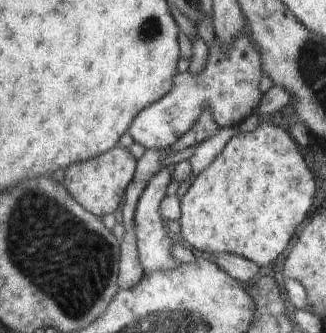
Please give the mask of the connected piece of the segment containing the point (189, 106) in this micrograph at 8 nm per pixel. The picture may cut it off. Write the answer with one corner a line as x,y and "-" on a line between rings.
247,30
240,31
226,49
222,49
214,37
212,46
208,48
206,67
198,75
192,75
189,70
177,72
172,79
172,89
162,99
141,110
128,131
133,140
146,149
166,149
196,123
204,109
212,113
212,119
220,128
239,125
254,114
254,109
262,101
261,77
261,55

